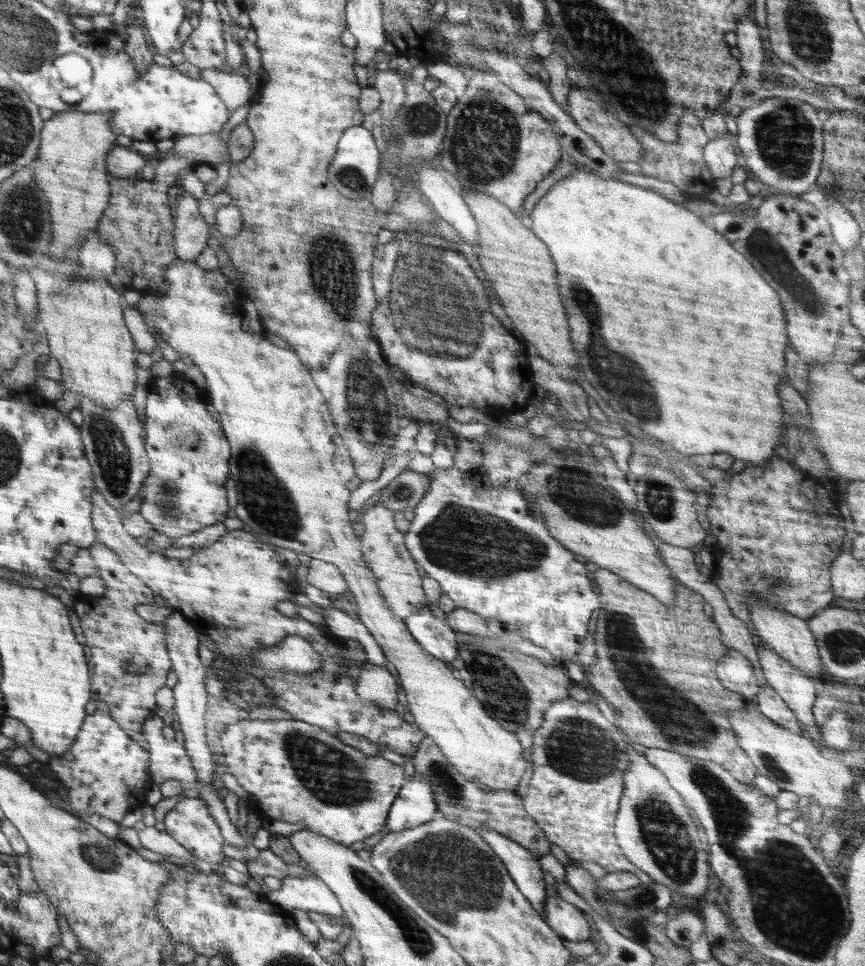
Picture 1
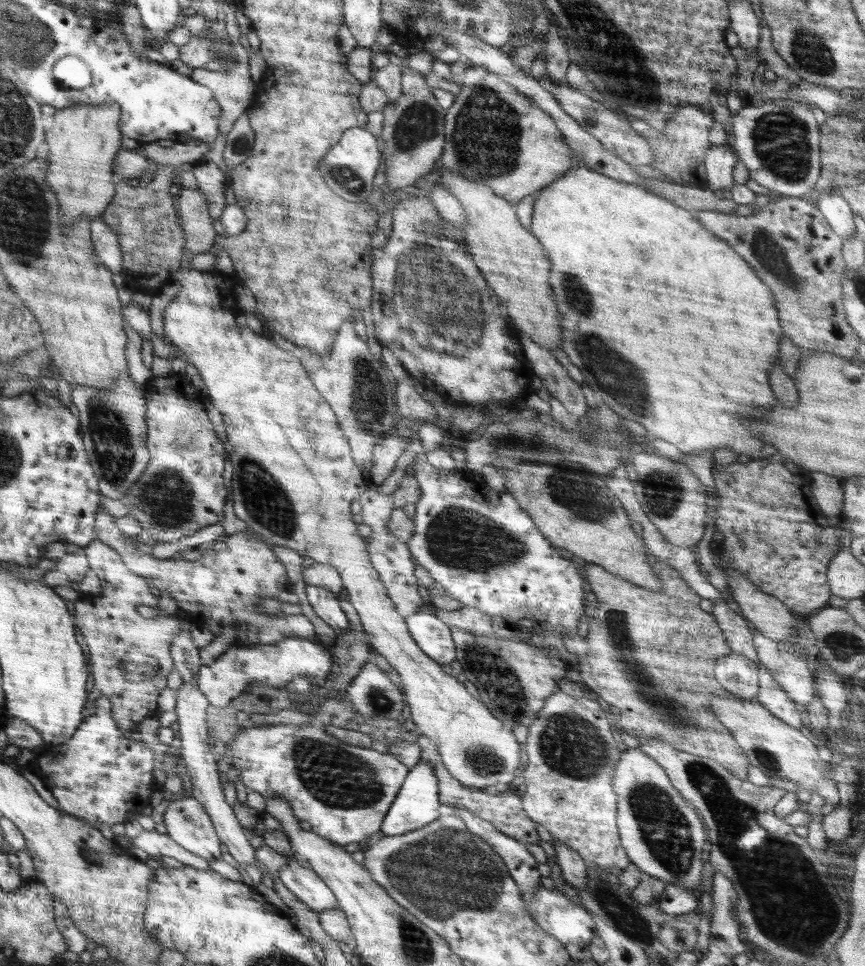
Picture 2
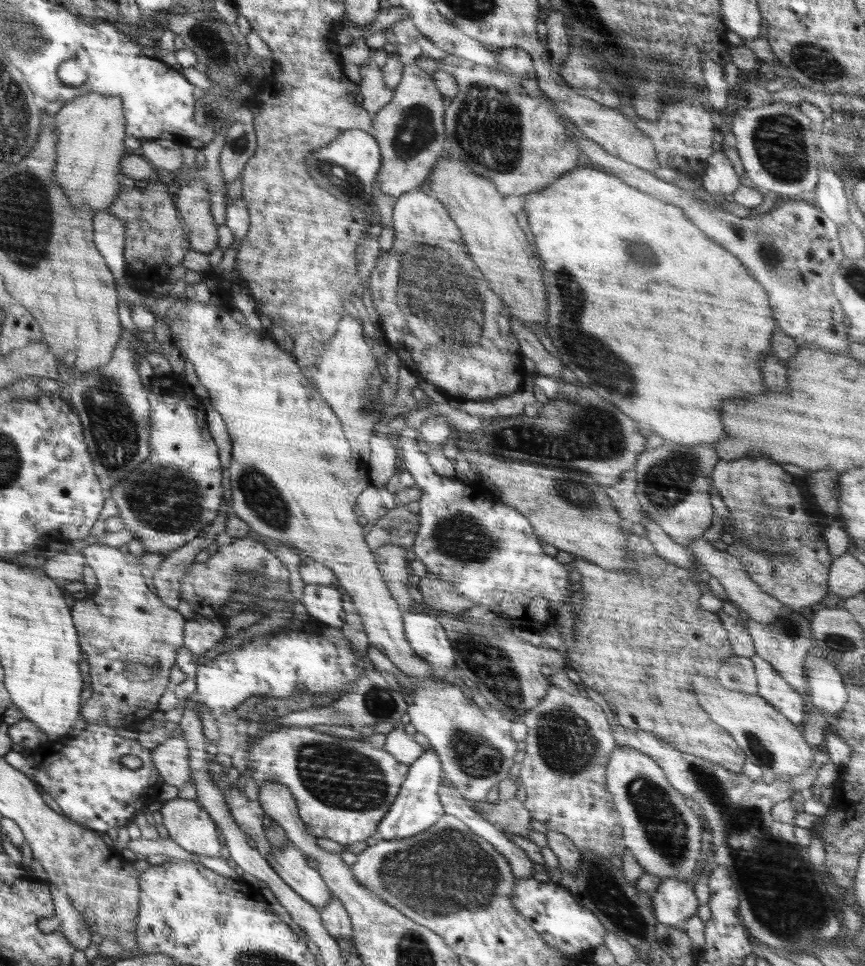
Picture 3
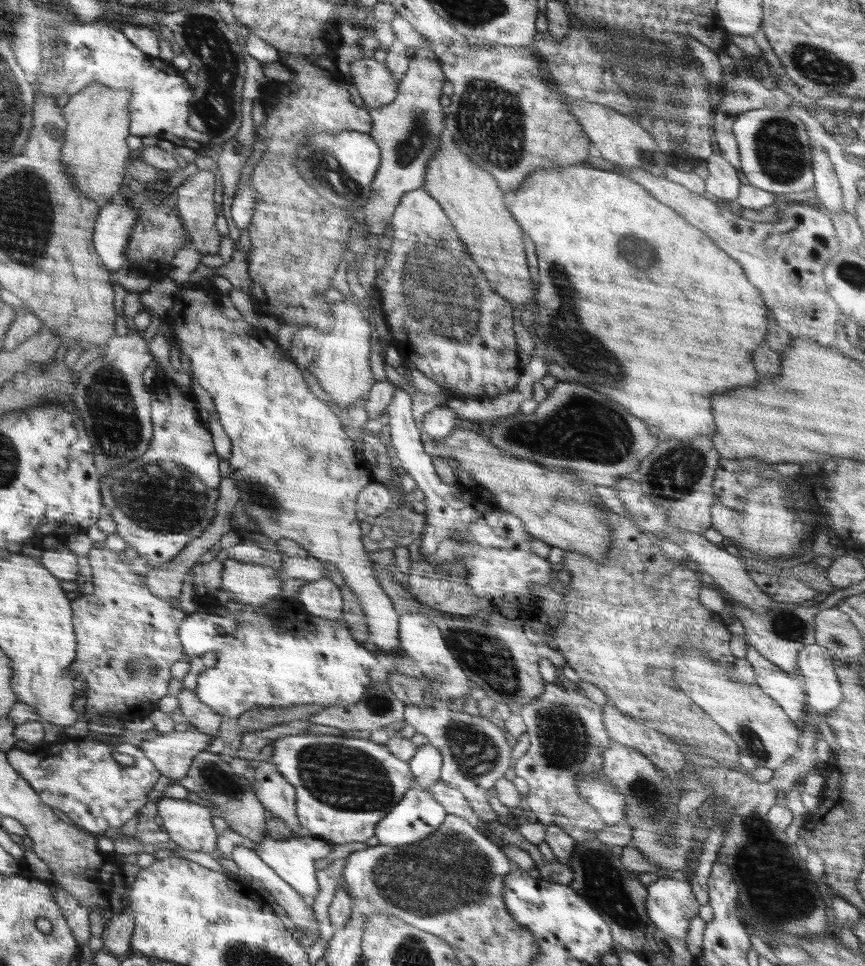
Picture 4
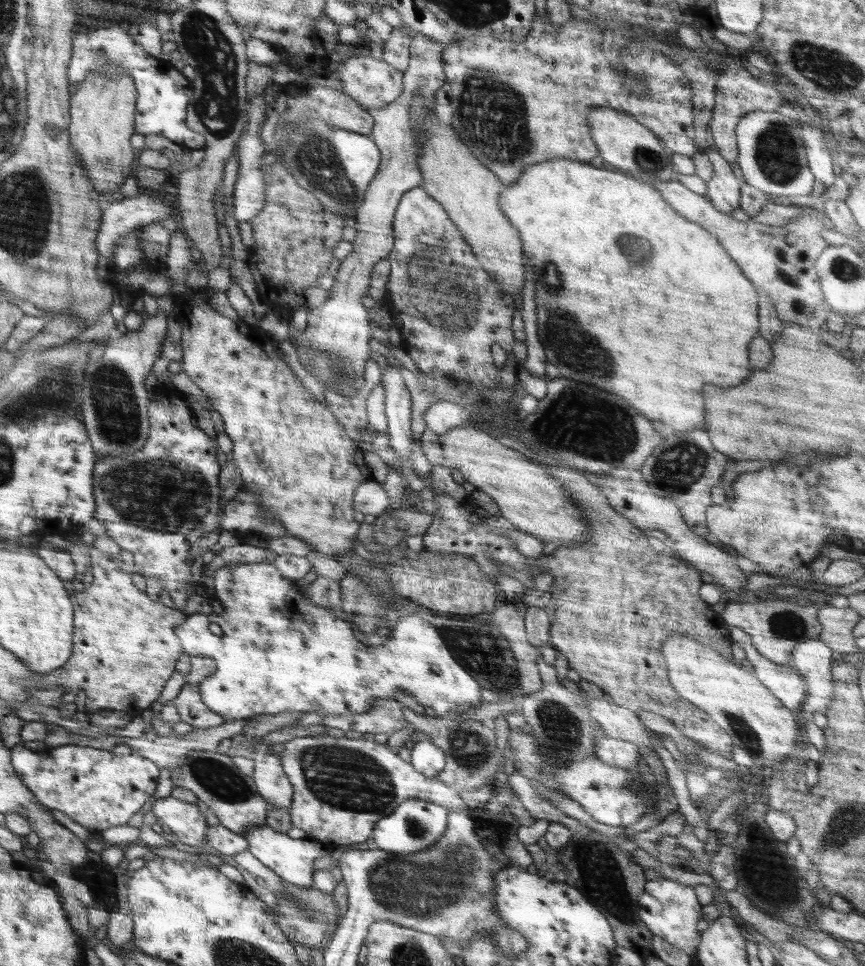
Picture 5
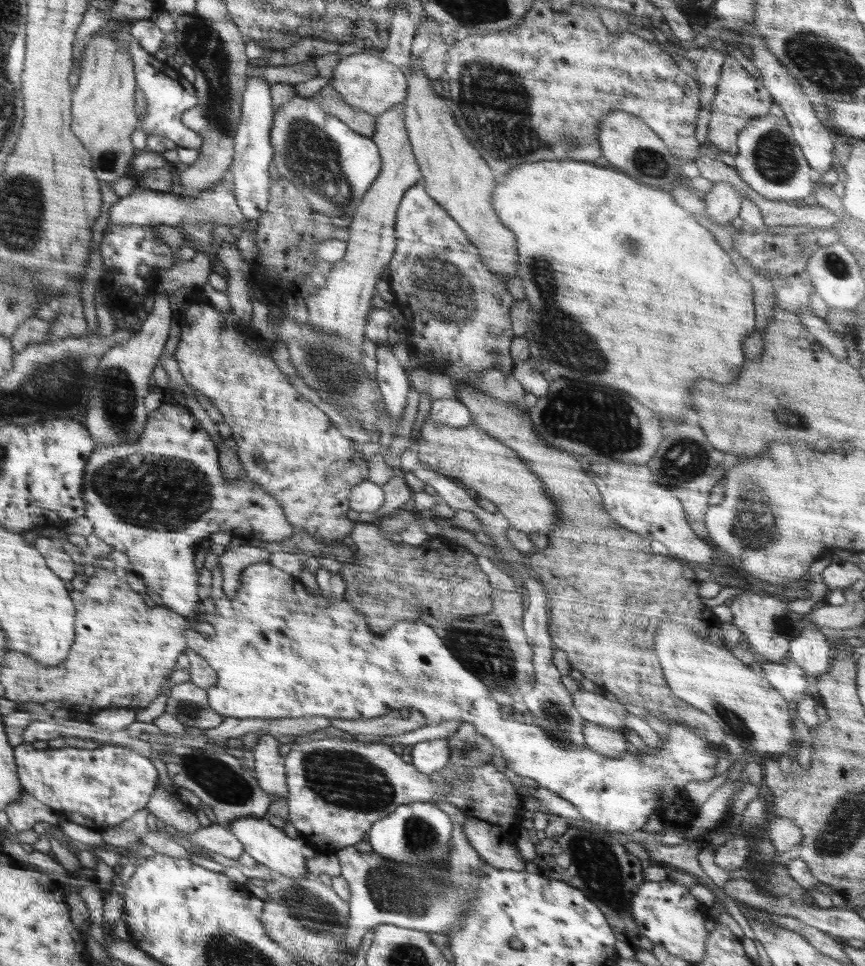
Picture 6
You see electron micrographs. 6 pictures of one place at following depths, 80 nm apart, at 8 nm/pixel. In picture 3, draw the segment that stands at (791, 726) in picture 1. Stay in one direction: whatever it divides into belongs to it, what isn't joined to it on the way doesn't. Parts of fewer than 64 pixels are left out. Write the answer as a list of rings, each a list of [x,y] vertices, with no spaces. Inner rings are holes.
[[[761,656],[750,658],[755,666],[757,694],[777,708],[792,724],[799,725],[806,719],[807,699],[786,682]]]

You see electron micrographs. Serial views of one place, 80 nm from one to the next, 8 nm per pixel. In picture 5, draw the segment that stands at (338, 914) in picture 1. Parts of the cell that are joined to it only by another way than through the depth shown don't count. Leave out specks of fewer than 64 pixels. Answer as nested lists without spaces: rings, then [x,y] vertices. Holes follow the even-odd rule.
[[[264,824],[259,827],[247,828],[241,834],[248,843],[248,850],[262,864],[270,867],[284,881],[306,888],[313,884],[313,862],[330,853],[330,849],[320,841],[311,838],[294,839],[287,834],[276,832],[273,828]]]

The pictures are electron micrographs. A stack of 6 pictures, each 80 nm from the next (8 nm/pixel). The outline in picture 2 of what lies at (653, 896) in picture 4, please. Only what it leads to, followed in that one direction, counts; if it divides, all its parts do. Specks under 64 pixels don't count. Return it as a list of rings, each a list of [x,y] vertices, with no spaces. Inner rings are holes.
[[[667,885],[656,906],[670,918],[681,915],[693,916],[700,908],[697,893],[680,888],[678,885]]]

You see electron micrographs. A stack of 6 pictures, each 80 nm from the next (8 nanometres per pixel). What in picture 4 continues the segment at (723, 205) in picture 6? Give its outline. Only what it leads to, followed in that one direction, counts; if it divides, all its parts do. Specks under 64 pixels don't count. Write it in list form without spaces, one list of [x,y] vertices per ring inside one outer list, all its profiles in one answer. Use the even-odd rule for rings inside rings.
[[[714,153],[706,162],[709,170],[708,178],[705,180],[706,192],[718,200],[724,200],[722,206],[730,205],[731,200],[736,200],[741,184],[736,173],[737,169],[726,162],[724,157]]]

